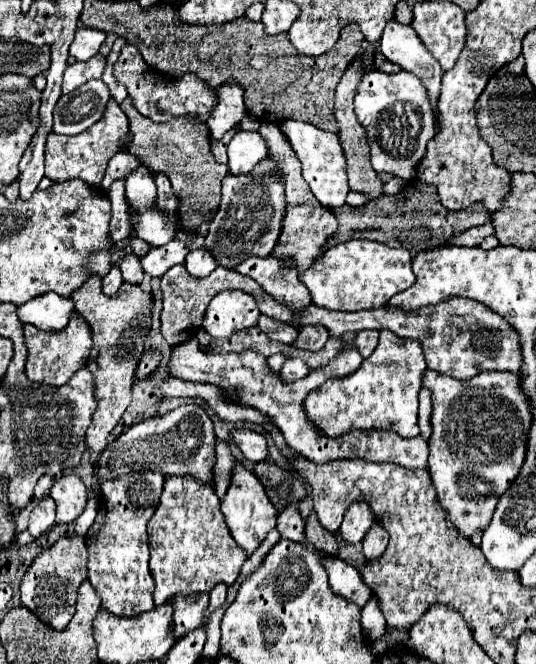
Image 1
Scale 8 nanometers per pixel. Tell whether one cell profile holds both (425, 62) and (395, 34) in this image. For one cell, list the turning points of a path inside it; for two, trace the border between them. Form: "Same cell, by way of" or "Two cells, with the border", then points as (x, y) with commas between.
Same cell, by way of (409, 50)

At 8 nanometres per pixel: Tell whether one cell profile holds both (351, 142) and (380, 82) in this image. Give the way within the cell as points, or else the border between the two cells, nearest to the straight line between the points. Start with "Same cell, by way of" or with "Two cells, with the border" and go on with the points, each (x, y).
Two cells, with the border (360, 57), (363, 76), (355, 94), (353, 102), (354, 111), (366, 134), (372, 167), (379, 174)

